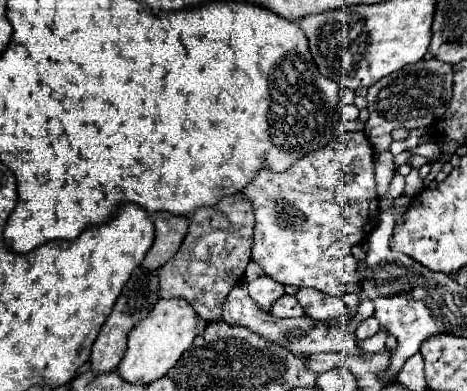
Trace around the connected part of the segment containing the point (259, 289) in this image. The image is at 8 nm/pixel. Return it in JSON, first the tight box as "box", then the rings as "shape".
{"box":[248,276,284,312],"shape":[[[262,276],[262,278],[256,278],[254,282],[250,282],[248,290],[250,290],[250,298],[264,312],[270,312],[272,304],[284,294],[284,286],[274,284],[274,280],[270,280],[268,276]]]}

